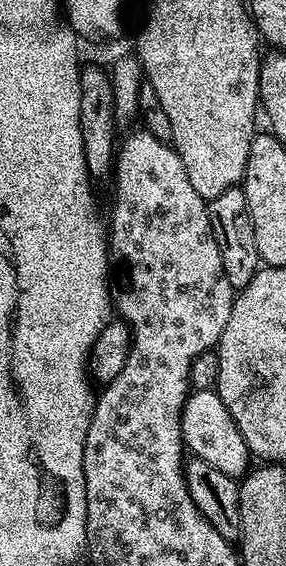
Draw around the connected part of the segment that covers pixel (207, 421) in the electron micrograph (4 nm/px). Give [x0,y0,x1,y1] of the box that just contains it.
[180,388,250,478]

